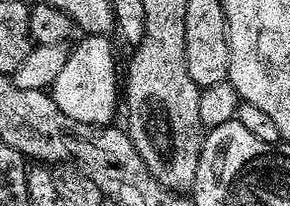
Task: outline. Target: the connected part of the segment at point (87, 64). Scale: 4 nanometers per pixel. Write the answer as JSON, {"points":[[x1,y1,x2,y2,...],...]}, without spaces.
{"points":[[84,34,79,37,76,49,69,51,58,78,50,89,52,101,70,114,78,122,108,126,113,123,112,115,116,112,116,99,121,99,122,88,116,85,116,52,112,49,109,37,104,34]]}

